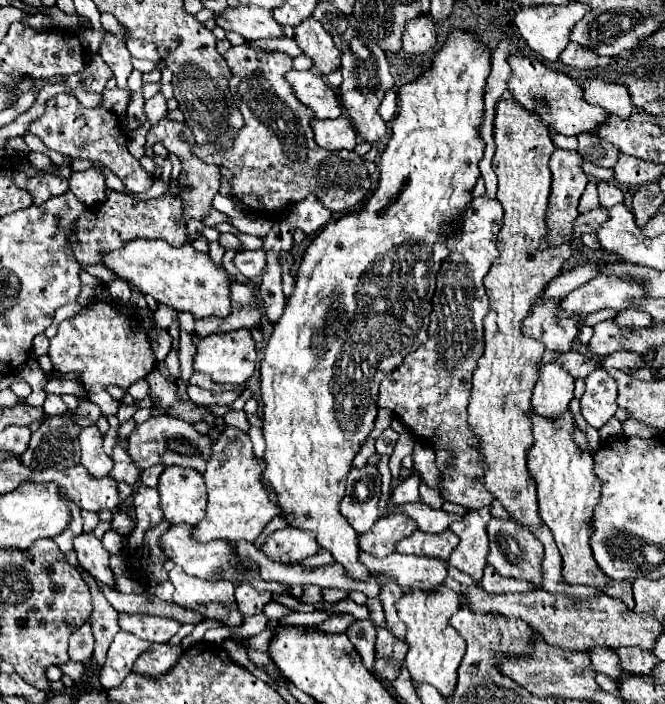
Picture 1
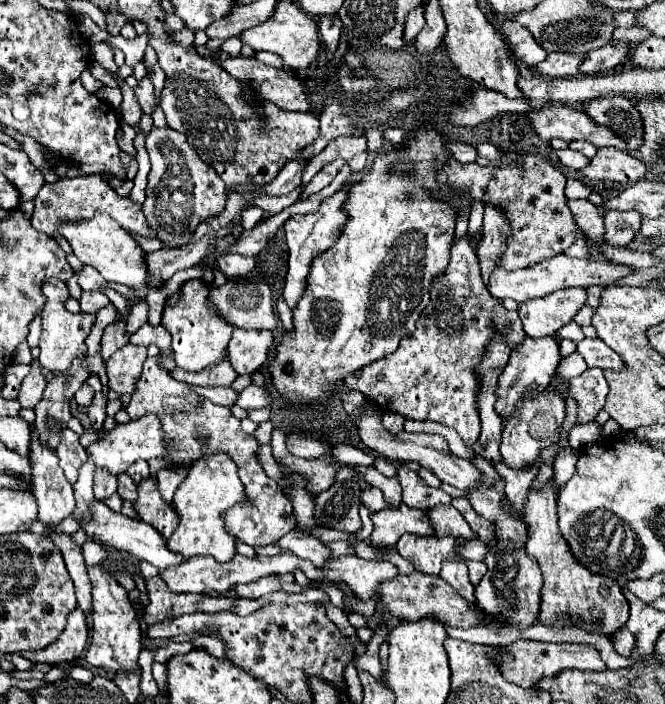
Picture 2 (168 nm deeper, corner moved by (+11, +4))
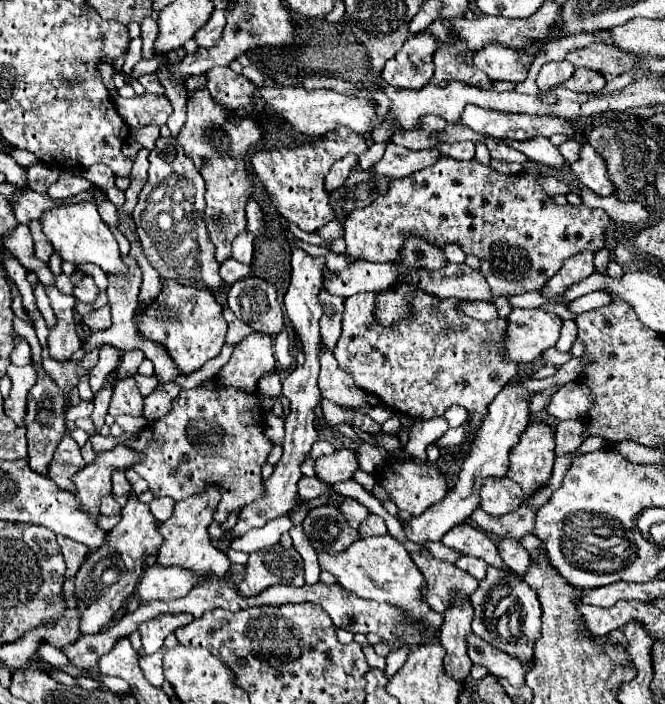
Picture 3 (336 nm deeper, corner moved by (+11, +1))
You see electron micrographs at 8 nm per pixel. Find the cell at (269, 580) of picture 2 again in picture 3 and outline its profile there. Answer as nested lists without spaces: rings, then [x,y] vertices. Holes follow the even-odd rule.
[[[281,545],[265,547],[251,553],[245,565],[245,577],[239,585],[241,593],[255,595],[279,583],[297,587],[305,585],[301,555],[293,547],[283,549]]]

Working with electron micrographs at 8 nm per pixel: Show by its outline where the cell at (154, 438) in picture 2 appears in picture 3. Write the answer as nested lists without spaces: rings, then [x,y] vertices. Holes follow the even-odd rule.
[[[113,449],[109,453],[99,453],[93,465],[81,469],[81,473],[73,475],[73,485],[77,487],[75,495],[79,497],[81,507],[91,515],[99,515],[99,503],[105,495],[111,495],[111,473],[117,469],[129,469],[133,461],[139,461],[141,455],[133,453],[133,449]]]

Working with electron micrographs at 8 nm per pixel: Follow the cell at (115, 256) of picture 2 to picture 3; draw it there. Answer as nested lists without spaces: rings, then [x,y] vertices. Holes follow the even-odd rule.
[[[81,201],[75,205],[61,205],[45,211],[39,219],[45,237],[53,245],[53,251],[59,253],[63,261],[71,263],[95,263],[105,273],[127,273],[127,267],[121,261],[117,241],[109,227],[103,223],[97,205],[93,201]]]

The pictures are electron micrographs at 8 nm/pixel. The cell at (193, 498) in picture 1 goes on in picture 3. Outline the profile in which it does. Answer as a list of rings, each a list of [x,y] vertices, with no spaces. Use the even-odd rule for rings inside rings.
[[[135,495],[129,497],[129,503],[121,509],[121,521],[107,533],[105,545],[91,551],[75,575],[75,601],[77,601],[77,609],[79,609],[79,619],[81,619],[81,625],[79,625],[81,633],[85,633],[85,635],[99,633],[103,627],[109,625],[109,621],[115,617],[115,613],[121,607],[125,607],[125,601],[135,593],[137,581],[141,579],[141,573],[145,569],[145,559],[149,555],[157,553],[157,545],[161,545],[161,533],[157,531],[157,521],[151,515],[149,505],[139,503],[139,499]]]

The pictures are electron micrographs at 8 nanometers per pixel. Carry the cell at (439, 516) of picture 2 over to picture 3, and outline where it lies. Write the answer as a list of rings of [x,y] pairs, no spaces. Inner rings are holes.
[[[469,523],[453,527],[449,533],[445,533],[445,537],[441,541],[461,555],[473,555],[473,557],[483,559],[491,567],[509,571],[509,567],[503,563],[501,555],[499,555],[495,541],[487,533],[483,533],[481,529],[477,529]]]

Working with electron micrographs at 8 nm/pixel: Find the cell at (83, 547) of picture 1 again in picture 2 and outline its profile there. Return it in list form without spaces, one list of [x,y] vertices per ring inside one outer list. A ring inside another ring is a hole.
[[[103,564],[87,566],[87,574],[93,586],[93,636],[89,650],[85,652],[85,662],[95,668],[133,670],[137,668],[137,656],[141,652],[141,628],[137,620],[137,610],[127,596],[127,590],[109,574]]]

